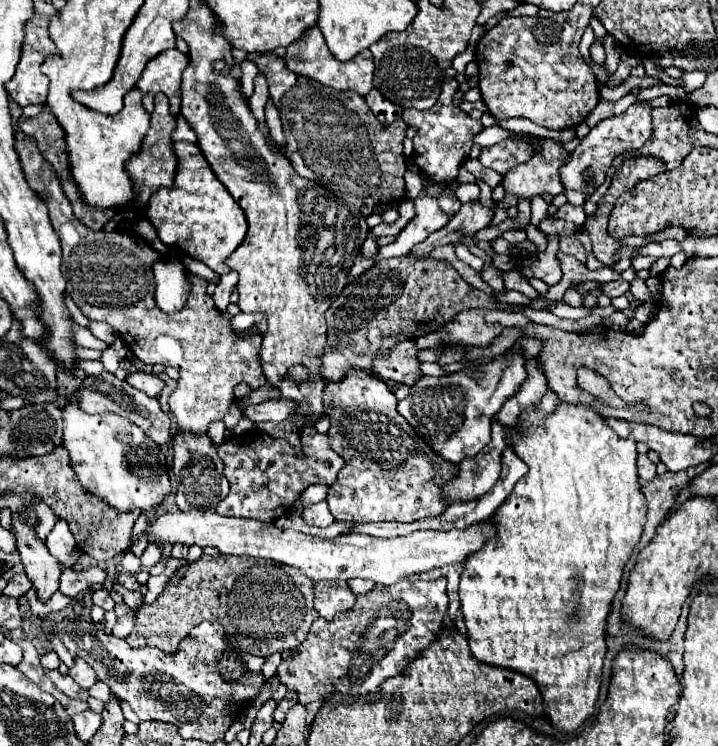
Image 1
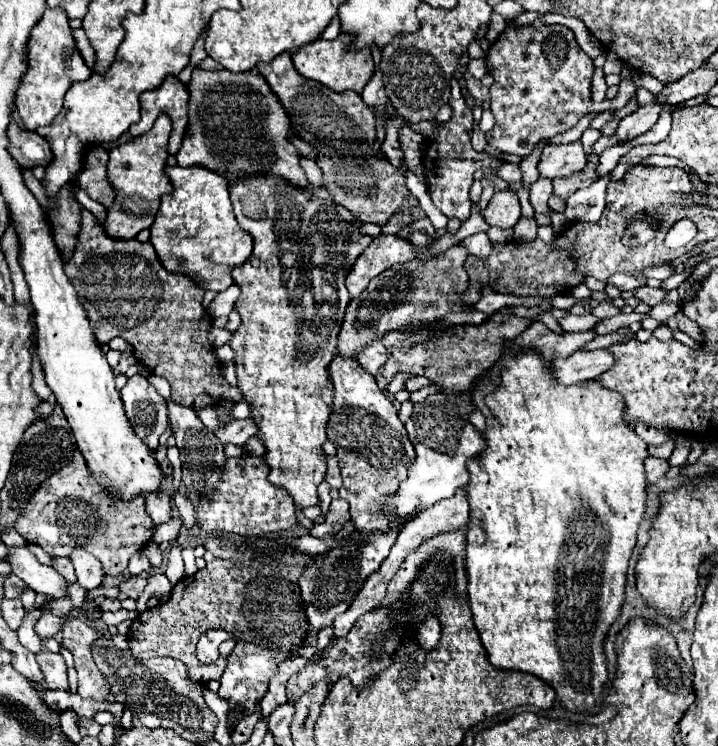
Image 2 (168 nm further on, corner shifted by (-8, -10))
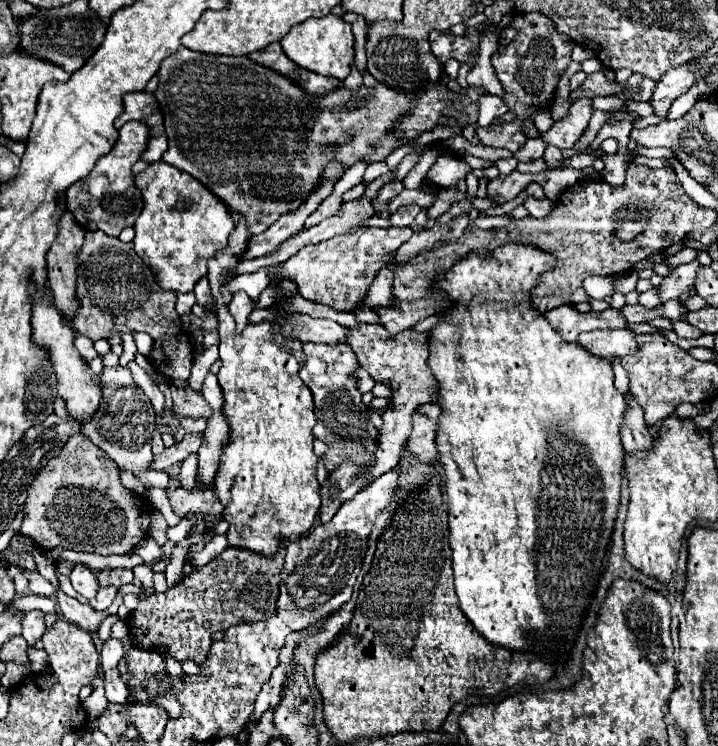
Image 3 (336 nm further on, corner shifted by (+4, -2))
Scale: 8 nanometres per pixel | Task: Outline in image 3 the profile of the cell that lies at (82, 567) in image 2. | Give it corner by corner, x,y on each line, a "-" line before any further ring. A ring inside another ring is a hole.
76,564
72,574
70,574
70,580
72,580
72,586
78,594
86,596
86,598
94,598
96,592
98,592
98,580
96,576
92,574
90,568
86,568
84,564

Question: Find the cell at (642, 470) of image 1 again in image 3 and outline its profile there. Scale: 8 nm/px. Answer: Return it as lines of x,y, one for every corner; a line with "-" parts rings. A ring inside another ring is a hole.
632,396
626,398
626,412
622,420
622,444
626,452
652,448
652,434
648,430
648,424
644,422
644,412

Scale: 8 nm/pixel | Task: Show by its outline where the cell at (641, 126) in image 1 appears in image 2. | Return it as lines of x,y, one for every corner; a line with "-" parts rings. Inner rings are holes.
660,104
644,106
644,108
638,108
636,112
628,114
624,120
620,120
616,134
614,134
618,138
618,144
624,144
628,140
634,140
634,138
646,134
656,124
660,110
662,110

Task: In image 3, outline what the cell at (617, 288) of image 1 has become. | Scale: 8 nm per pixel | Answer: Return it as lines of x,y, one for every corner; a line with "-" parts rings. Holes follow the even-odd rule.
690,262
690,264
682,264
664,278
664,284
658,288
662,300
670,300
670,298
680,298
684,292
694,290
694,282
696,282
696,272
698,272
698,262

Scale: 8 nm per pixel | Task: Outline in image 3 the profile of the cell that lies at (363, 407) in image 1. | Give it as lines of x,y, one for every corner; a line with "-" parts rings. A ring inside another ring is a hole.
308,342
304,344
304,358
306,362
300,368
300,378
314,394
314,404
316,404
314,412
318,420
318,424
314,426
314,436
328,444
328,450
324,454
328,472
338,468
344,460
368,464
376,450
374,440
378,436
378,430
370,422
370,412
362,404
362,394
358,392
354,378
350,378
350,374
360,368
352,348
348,344
328,346
328,344

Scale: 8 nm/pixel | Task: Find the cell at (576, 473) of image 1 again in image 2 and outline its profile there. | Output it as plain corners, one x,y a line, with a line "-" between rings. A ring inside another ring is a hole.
522,350
514,358
504,362
502,384
478,384
472,392
474,404
486,416
486,450
478,458
468,462
470,482
466,486
466,496
470,502
470,524
466,532
466,574
468,574
468,602
472,610
472,620
478,628
482,646
486,648
488,662
494,668
518,670
538,676
556,690
556,702
568,712
584,712
596,704
602,688
608,680
608,664
604,656
604,638
610,624
618,618
624,604
626,568
630,554
636,546
638,526
646,512
646,472
644,460
648,458
648,448
642,438
624,424
624,400
620,394
598,386
596,382
580,382
574,386
562,386
552,380
548,366
542,366
542,358
536,352

